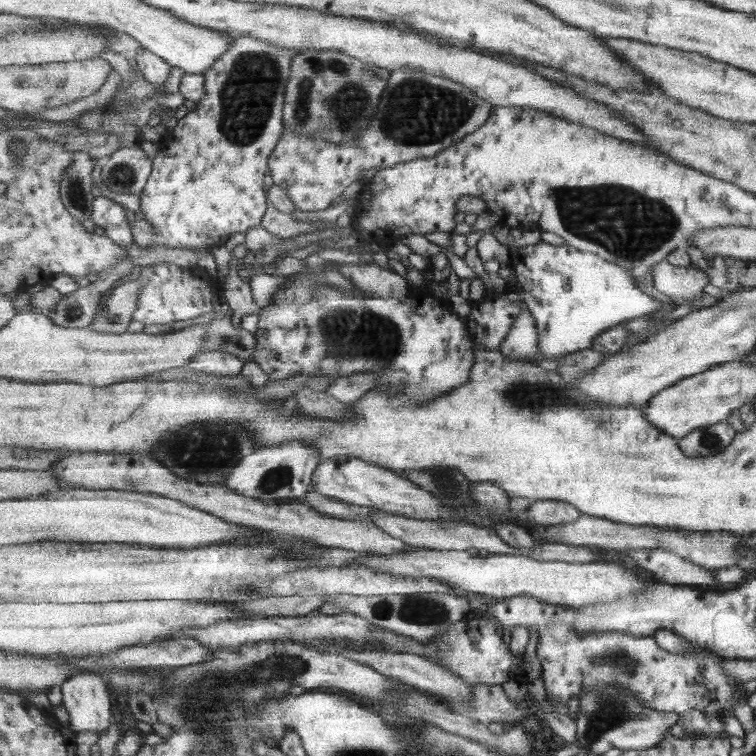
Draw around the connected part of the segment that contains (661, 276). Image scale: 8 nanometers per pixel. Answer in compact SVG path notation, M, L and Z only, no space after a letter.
M662 261L651 268L656 278L656 287L667 296L694 300L704 296L705 286L709 286L710 276L699 267L673 266Z

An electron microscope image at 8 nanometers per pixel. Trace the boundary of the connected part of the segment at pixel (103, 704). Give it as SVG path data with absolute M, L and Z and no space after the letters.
M95 672L77 673L62 684L63 704L73 730L92 730L101 735L113 724L109 688L108 682Z

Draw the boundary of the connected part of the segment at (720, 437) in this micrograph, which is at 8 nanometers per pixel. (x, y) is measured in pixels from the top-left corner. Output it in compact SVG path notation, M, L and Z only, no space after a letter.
M724 421L694 430L685 438L679 439L679 442L688 457L701 459L723 452L736 439L737 435L737 430Z

